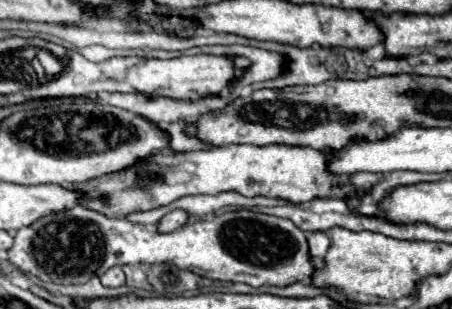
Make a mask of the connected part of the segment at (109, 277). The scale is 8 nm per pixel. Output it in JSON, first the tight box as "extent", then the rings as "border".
{"extent":[100,267,124,287],"border":[[[112,267],[112,269],[108,269],[108,271],[100,277],[100,281],[102,281],[102,285],[106,285],[106,287],[120,287],[120,285],[124,285],[124,271],[122,271],[122,267]]]}

